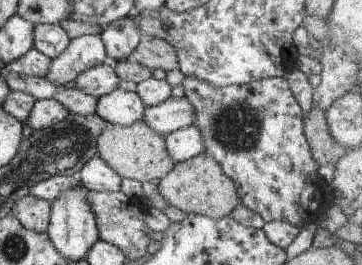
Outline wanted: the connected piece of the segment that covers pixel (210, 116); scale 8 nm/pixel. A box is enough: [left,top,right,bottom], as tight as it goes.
[182,76,331,228]

